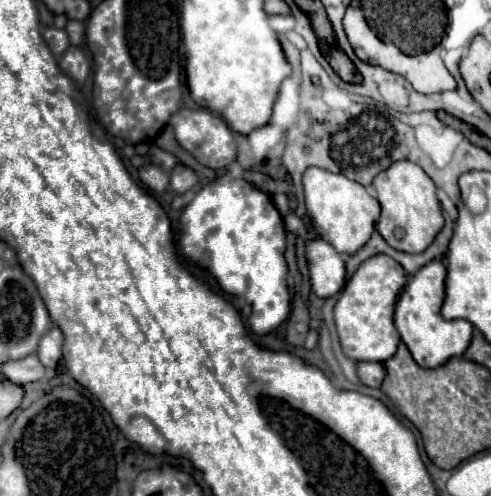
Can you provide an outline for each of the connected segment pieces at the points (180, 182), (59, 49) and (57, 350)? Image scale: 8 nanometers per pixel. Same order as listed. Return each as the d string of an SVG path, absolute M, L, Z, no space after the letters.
M177 165L173 171L171 171L171 189L175 193L185 193L189 191L191 187L197 185L197 173L185 165Z
M47 27L47 29L43 31L43 37L45 37L49 49L53 51L53 55L57 55L57 57L59 57L61 53L65 53L65 49L69 47L69 37L67 37L67 33L65 33L63 29Z
M51 327L41 339L39 339L39 345L37 345L37 357L39 361L45 365L45 367L51 367L55 369L59 359L61 359L61 329L57 327Z

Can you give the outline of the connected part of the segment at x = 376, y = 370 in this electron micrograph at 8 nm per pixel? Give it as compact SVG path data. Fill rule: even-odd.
M359 361L359 363L357 363L357 375L359 375L359 379L361 379L363 385L381 387L383 377L385 377L385 369L383 369L383 363Z

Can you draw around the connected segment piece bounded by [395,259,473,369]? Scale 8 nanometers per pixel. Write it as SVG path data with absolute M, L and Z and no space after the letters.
M433 259L427 265L423 265L415 275L409 277L407 285L403 287L395 303L395 327L401 335L401 341L411 351L413 359L421 367L429 369L447 363L451 357L461 357L471 341L473 331L473 325L469 321L443 319L441 315L441 303L445 299L443 285L445 285L445 265L441 259Z

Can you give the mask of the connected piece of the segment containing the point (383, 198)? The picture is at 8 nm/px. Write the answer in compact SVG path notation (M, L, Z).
M395 161L373 179L373 191L381 203L381 215L375 229L383 235L383 239L397 251L425 251L445 223L435 195L435 183L427 177L427 173L411 161Z

